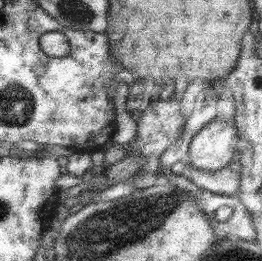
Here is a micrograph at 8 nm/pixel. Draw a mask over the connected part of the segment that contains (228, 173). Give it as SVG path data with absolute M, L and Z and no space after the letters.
M186 162L186 166L186 179L198 188L223 196L237 195L240 185L240 173L231 169L217 170L213 173L209 170L201 170L188 162Z

